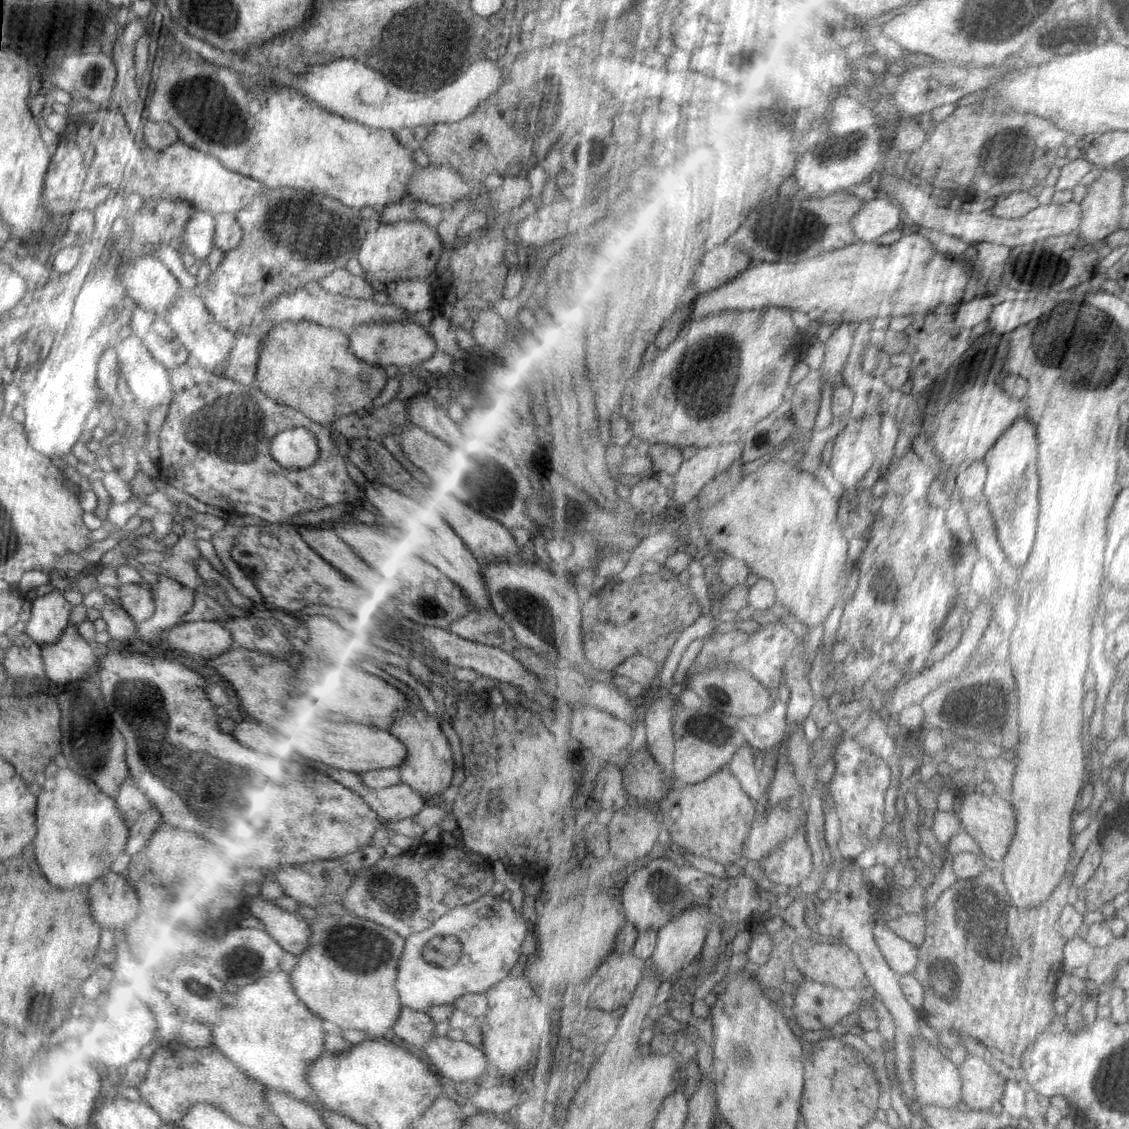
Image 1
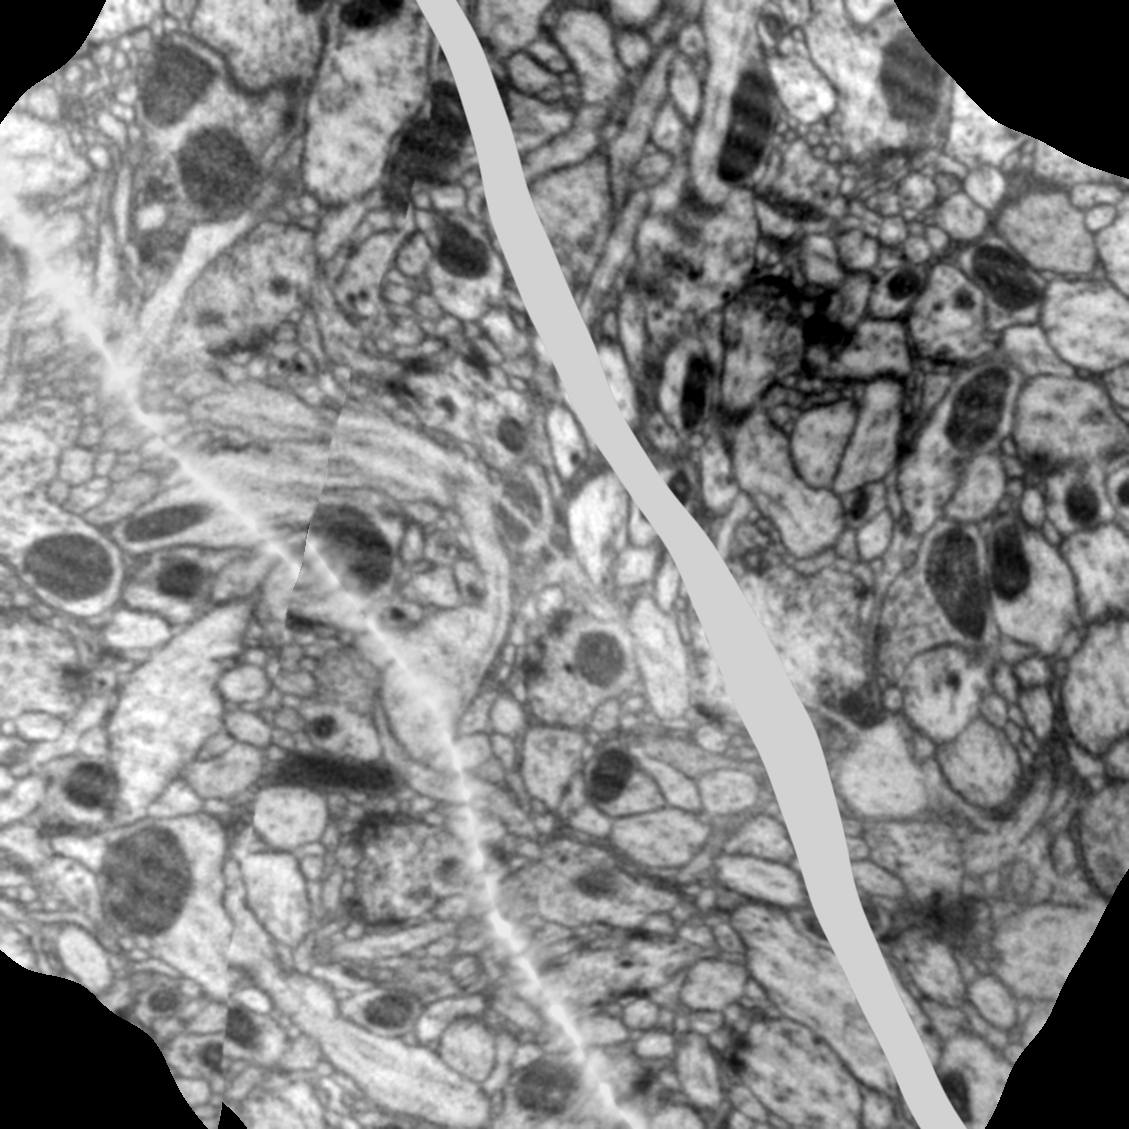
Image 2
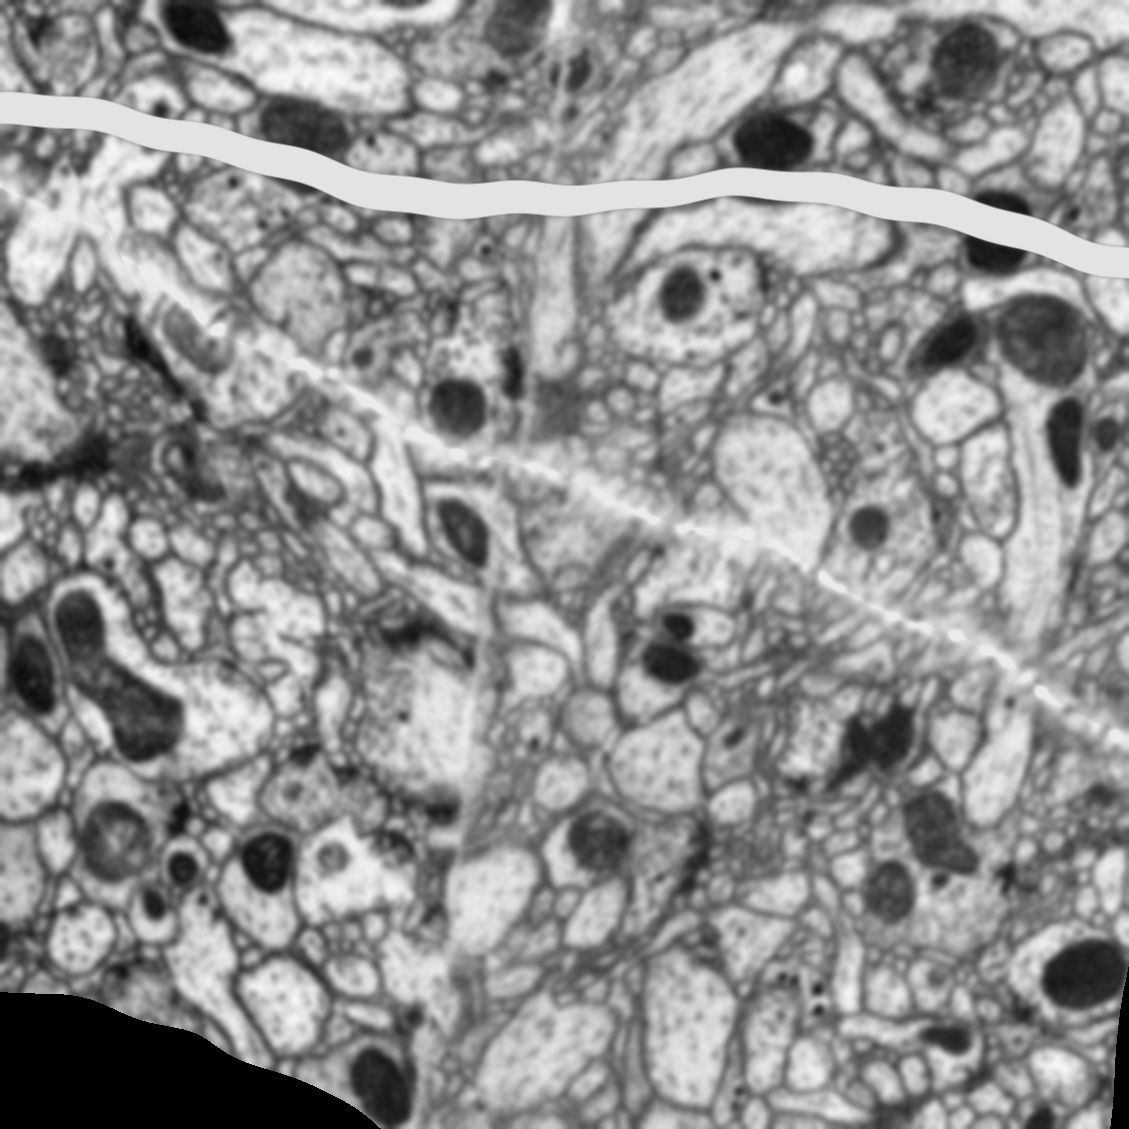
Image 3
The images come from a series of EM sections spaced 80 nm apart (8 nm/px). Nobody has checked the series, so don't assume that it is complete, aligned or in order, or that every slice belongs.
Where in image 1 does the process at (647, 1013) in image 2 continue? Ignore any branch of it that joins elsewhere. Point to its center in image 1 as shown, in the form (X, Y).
(900, 954)

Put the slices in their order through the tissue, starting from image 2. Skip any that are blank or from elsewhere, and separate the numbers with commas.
2, 1, 3

